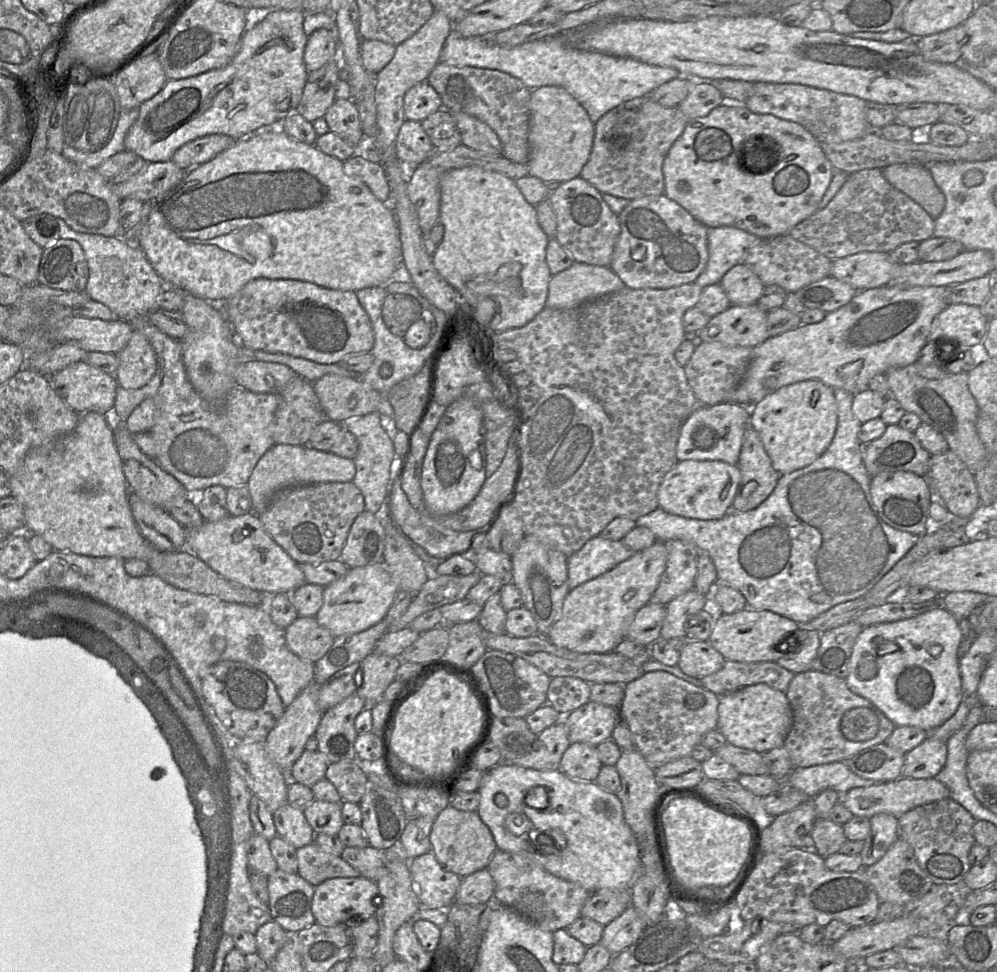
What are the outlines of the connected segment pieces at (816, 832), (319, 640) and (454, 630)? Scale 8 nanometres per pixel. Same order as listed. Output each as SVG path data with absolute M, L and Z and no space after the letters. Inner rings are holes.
M816 818L810 839L812 849L823 858L839 852L847 841L843 825L836 824L828 818Z
M298 616L285 628L287 647L298 657L316 662L330 649L335 637L321 626L315 616Z
M478 620L453 624L449 628L448 648L439 660L458 671L469 671L487 651L483 632Z

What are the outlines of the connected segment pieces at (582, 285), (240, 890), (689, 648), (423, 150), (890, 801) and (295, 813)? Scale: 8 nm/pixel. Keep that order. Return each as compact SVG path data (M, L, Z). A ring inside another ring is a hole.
M574 262L568 269L552 275L546 307L573 309L626 285L610 267Z
M250 835L250 836L249 836L249 838L248 838L248 840L245 840L245 841L242 841L242 842L240 842L240 843L238 843L238 844L237 844L237 845L235 845L235 849L234 849L234 854L233 854L233 861L232 861L232 868L231 868L231 880L230 880L230 889L229 889L229 896L228 896L228 903L227 903L227 909L226 909L226 914L225 914L225 920L224 920L224 931L225 931L225 933L226 933L226 934L228 934L228 935L231 935L231 936L232 936L232 935L234 935L234 934L235 934L235 933L238 933L238 932L249 932L249 933L252 933L252 934L255 934L255 932L256 932L256 931L257 931L257 929L258 929L258 928L259 928L259 927L260 927L260 926L262 926L262 925L263 925L263 924L265 924L265 923L266 923L266 922L268 922L268 921L270 921L270 920L271 920L271 919L272 919L272 918L271 918L271 915L270 915L270 910L269 910L269 907L268 907L268 905L267 905L267 904L266 904L266 903L264 903L264 902L262 902L262 901L261 901L261 900L260 900L260 899L259 899L259 898L258 898L258 897L257 897L257 895L256 895L256 894L255 894L255 893L254 893L254 891L253 891L253 889L252 889L252 886L251 886L251 882L250 882L250 868L249 868L249 865L248 865L248 859L247 859L247 853L248 853L248 841L249 841L249 839L250 839L250 838L251 838L251 836L252 836L252 835Z
M686 640L677 666L684 674L701 679L719 671L725 661L708 640Z
M405 120L397 136L396 151L398 160L409 170L427 161L434 147L420 122Z
M905 778L857 787L841 794L841 801L854 816L871 818L878 813L889 813L896 817L923 804L949 798L948 788L934 778Z
M289 803L278 808L274 813L277 835L300 848L315 840L315 832L308 823L304 810Z

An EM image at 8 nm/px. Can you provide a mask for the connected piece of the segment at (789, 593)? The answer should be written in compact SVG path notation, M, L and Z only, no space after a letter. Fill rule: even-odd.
M833 389L838 423L827 450L810 465L780 474L778 483L758 507L746 512L730 511L720 519L696 519L666 512L660 507L639 517L636 526L649 528L656 541L684 540L711 557L717 581L739 590L754 610L768 610L798 624L806 624L823 612L849 600L863 597L915 545L919 536L898 530L880 517L870 494L870 479L859 440L862 423L852 412L854 395Z

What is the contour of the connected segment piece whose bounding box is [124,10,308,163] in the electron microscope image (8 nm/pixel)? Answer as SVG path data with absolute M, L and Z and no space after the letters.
M273 10L262 20L249 25L249 28L245 31L241 39L236 54L225 66L188 78L168 80L155 96L140 105L139 116L125 137L125 150L136 153L147 162L167 162L171 161L173 155L179 148L200 137L212 134L223 134L239 140L254 132L260 132L267 128L279 126L286 117L296 113L297 106L301 100L303 89L308 78L308 71L306 70L303 61L304 49L308 40L308 36L303 30L303 20L305 16L306 13L301 10Z

